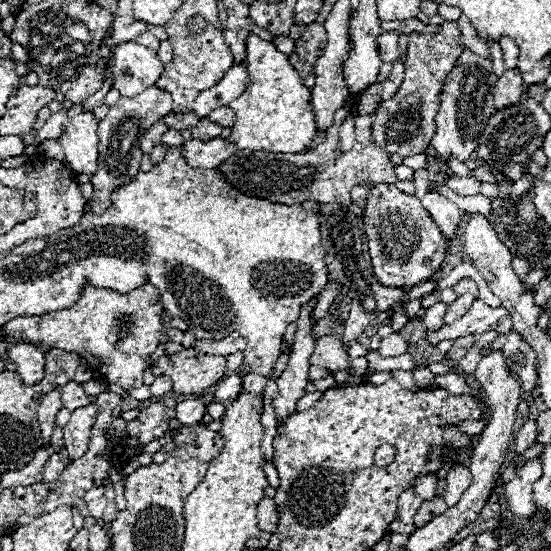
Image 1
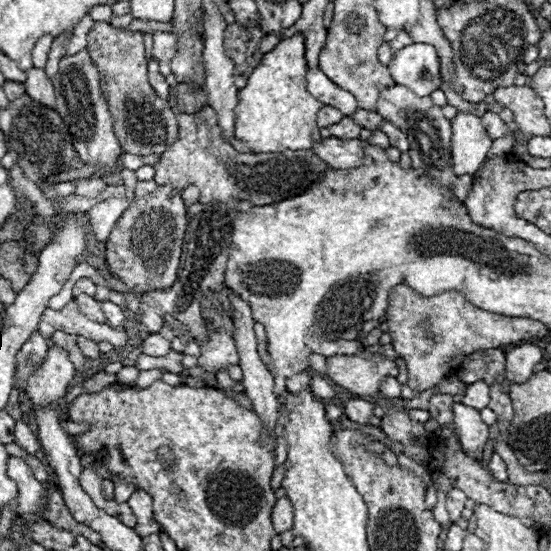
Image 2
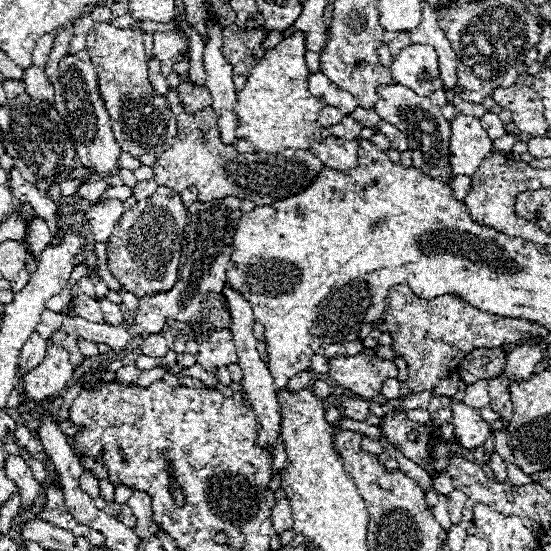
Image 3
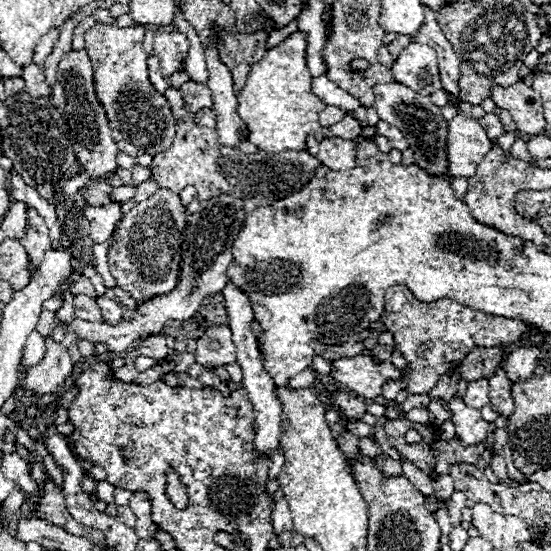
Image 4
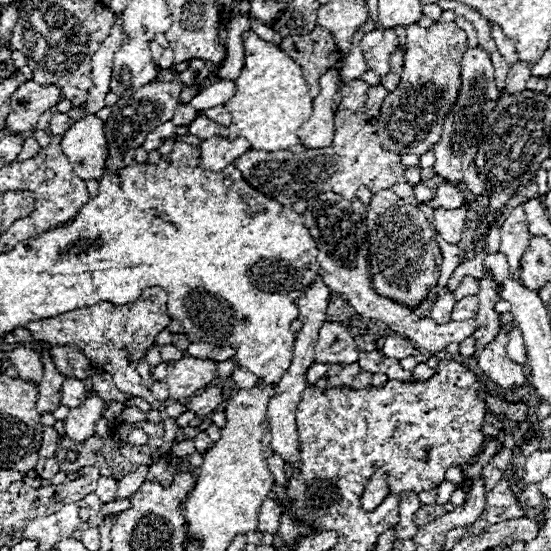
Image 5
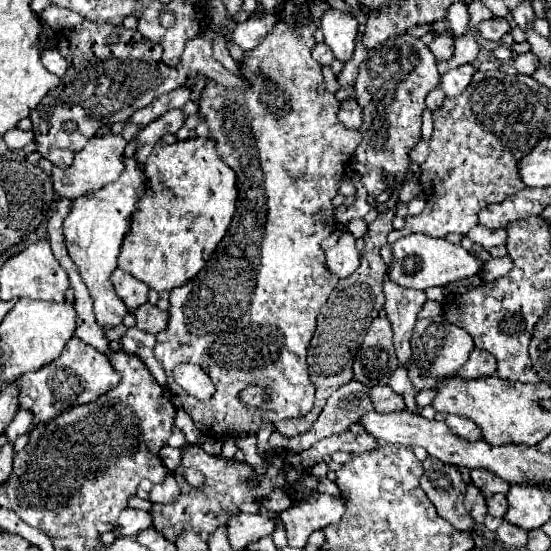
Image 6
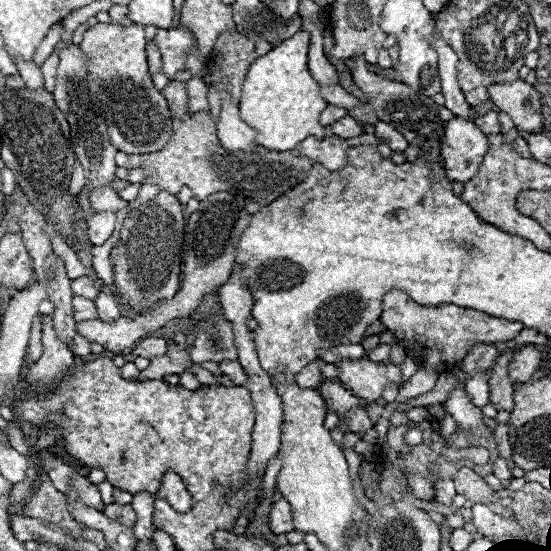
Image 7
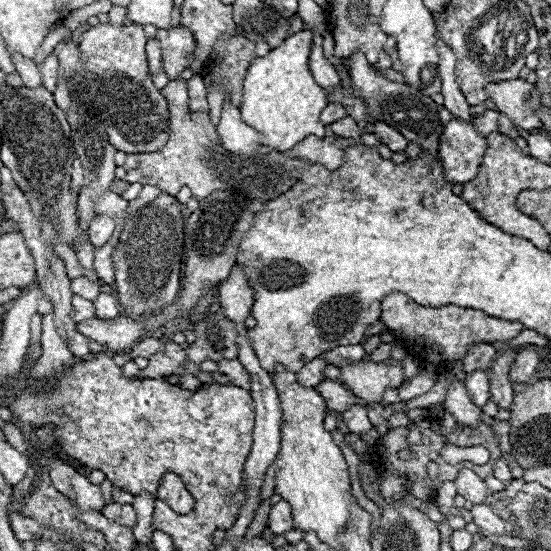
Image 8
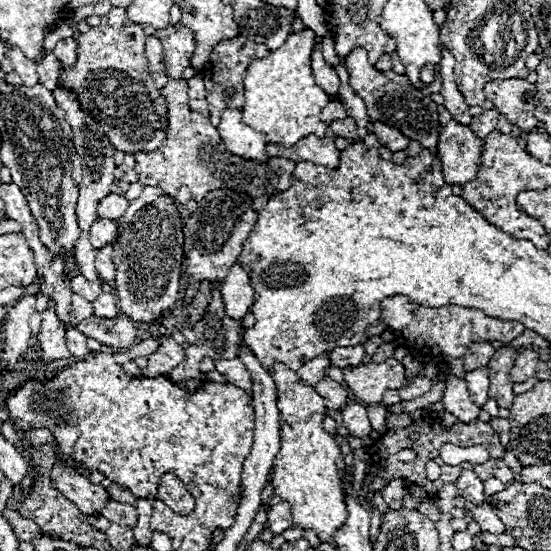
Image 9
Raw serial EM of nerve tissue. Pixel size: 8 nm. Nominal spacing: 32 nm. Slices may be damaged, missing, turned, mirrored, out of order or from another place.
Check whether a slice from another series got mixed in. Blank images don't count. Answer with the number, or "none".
6

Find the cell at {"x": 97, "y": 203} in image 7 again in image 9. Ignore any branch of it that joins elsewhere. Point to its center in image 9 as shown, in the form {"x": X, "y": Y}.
{"x": 113, "y": 206}

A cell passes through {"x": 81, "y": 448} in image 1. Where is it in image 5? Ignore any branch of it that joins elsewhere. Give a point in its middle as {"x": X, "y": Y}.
{"x": 79, "y": 424}

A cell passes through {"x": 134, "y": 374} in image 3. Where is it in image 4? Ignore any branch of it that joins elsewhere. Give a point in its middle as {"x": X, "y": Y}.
{"x": 128, "y": 374}

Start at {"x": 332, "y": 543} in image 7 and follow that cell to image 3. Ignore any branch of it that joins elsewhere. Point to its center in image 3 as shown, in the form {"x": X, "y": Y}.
{"x": 327, "y": 508}

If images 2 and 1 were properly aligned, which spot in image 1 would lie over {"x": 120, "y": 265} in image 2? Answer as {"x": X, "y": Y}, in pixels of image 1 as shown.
{"x": 430, "y": 265}

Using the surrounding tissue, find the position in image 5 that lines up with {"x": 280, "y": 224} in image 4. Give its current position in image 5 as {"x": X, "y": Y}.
{"x": 270, "y": 224}

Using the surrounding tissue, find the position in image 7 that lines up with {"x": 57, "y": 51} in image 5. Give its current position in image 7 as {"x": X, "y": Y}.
{"x": 493, "y": 51}

